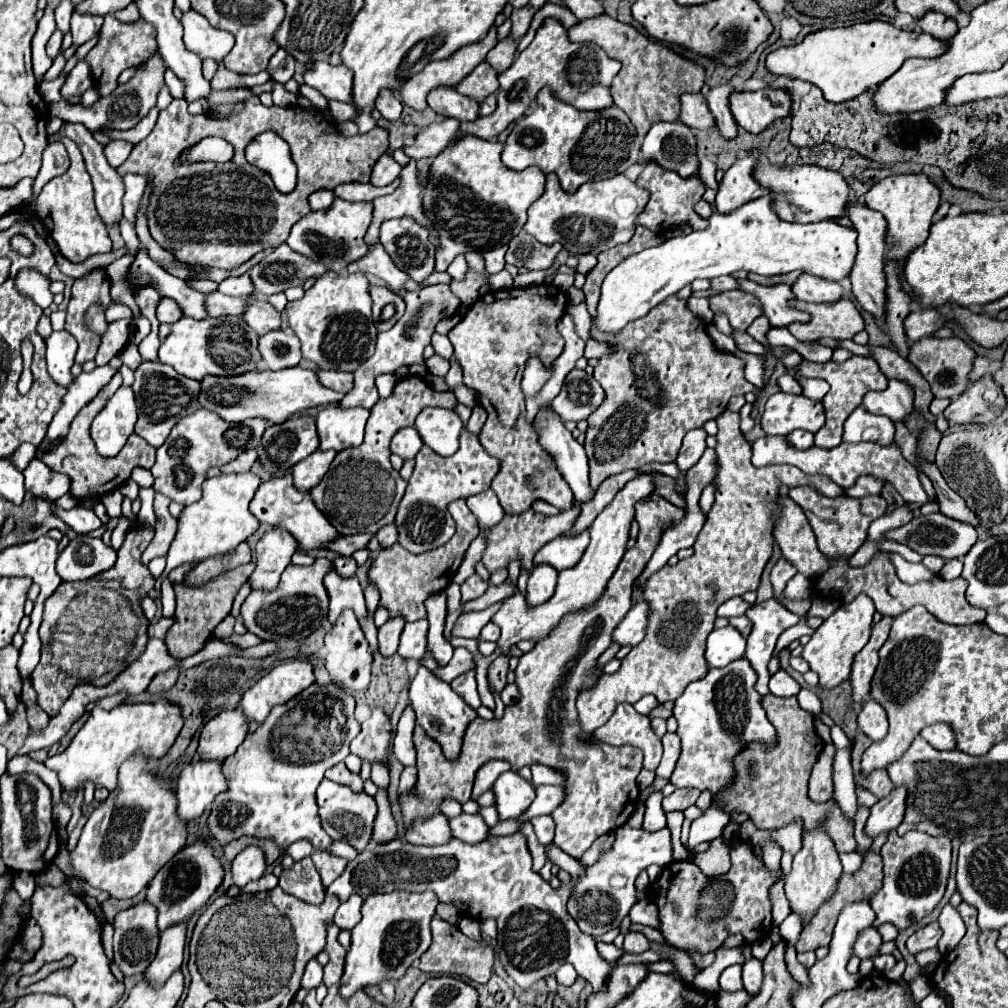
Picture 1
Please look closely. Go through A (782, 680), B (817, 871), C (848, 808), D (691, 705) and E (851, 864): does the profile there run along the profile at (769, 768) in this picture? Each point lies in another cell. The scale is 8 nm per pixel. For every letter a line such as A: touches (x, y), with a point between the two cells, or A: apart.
A: touches (782, 697)
B: touches (826, 832)
C: touches (841, 811)
D: touches (746, 748)
E: touches (848, 852)

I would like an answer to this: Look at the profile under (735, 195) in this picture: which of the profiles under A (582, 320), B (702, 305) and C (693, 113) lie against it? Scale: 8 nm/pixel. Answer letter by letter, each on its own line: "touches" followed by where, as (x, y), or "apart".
A: apart
B: apart
C: apart

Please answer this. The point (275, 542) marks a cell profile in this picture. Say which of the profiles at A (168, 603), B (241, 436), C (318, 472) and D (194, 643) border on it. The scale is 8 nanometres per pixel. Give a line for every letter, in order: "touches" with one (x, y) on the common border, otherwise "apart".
A: apart
B: apart
C: apart
D: touches (252, 572)

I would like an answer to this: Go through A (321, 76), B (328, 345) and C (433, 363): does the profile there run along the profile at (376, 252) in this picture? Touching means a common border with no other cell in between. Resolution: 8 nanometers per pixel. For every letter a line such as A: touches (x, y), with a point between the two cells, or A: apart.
A: apart
B: touches (359, 272)
C: apart

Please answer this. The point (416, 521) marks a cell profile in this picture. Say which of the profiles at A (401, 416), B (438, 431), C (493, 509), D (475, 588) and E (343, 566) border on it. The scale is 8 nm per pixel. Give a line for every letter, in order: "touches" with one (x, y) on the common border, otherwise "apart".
A: touches (399, 501)
B: touches (443, 455)
C: touches (477, 493)
D: apart
E: apart

